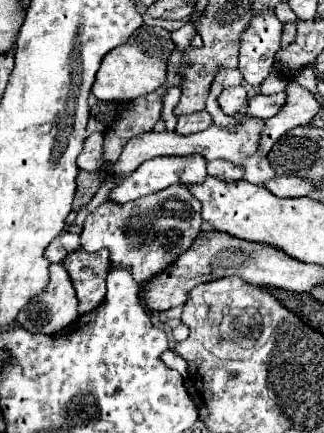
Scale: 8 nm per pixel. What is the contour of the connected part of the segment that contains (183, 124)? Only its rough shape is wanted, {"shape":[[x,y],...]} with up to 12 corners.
{"shape":[[206,110],[178,116],[176,134],[204,130],[212,124]]}

